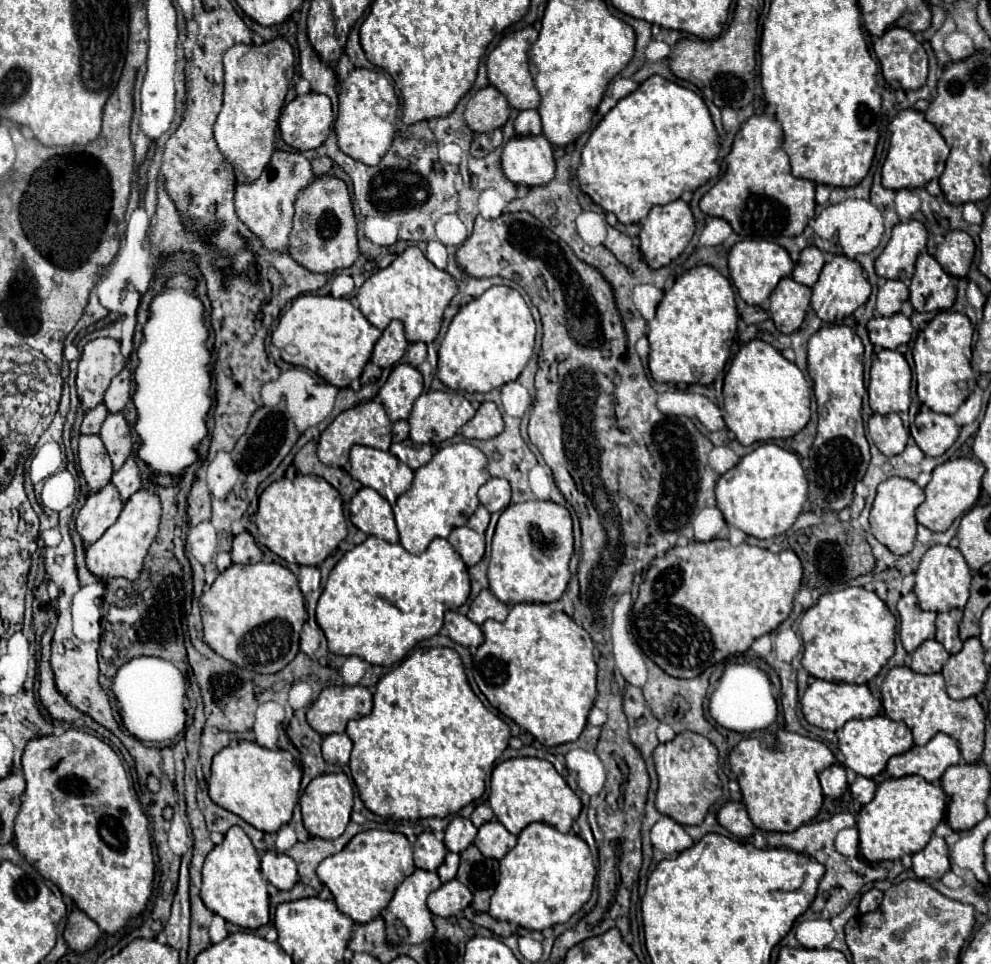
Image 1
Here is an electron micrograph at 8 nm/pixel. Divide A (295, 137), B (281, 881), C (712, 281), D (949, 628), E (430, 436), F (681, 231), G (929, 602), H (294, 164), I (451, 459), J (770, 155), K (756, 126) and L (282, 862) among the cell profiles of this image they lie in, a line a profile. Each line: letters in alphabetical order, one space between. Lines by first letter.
A
B L
C
D
E
F
G
H
I
J K

